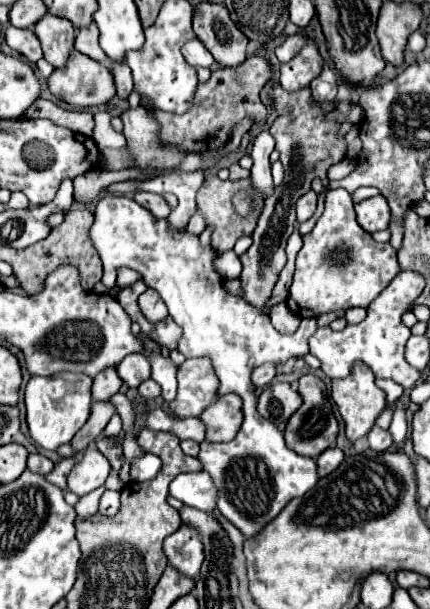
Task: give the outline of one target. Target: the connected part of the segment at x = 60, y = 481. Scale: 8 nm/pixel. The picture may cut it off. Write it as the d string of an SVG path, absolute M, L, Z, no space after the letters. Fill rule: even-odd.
M61 458L61 460L55 464L53 472L45 476L45 480L51 482L51 484L55 484L55 486L61 488L61 490L67 490L67 476L69 476L69 472L71 472L73 466L75 466L75 458Z

